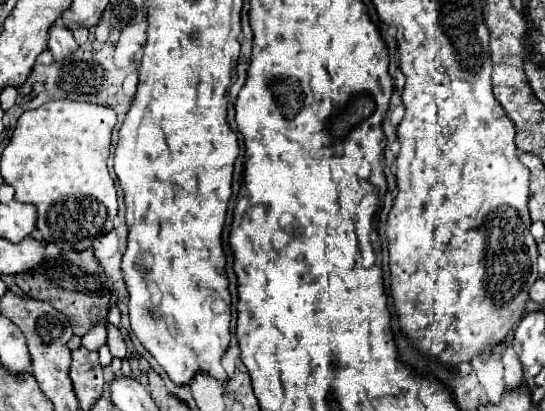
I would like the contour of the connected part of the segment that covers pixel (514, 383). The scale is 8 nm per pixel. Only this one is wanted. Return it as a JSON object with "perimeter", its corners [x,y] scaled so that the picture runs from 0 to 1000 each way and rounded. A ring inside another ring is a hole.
{"perimeter":[[[928,847],[921,861],[925,886],[925,934],[928,949],[950,949],[958,939],[958,891],[950,881],[950,866],[939,847]]]}

